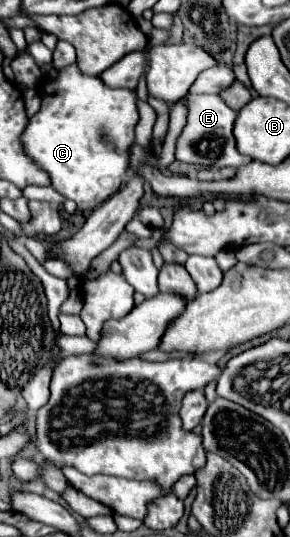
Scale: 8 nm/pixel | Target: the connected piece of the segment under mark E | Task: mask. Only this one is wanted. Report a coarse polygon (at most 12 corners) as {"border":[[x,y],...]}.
{"border":[[185,94],[175,160],[247,166],[233,138],[237,112],[221,96]]}

